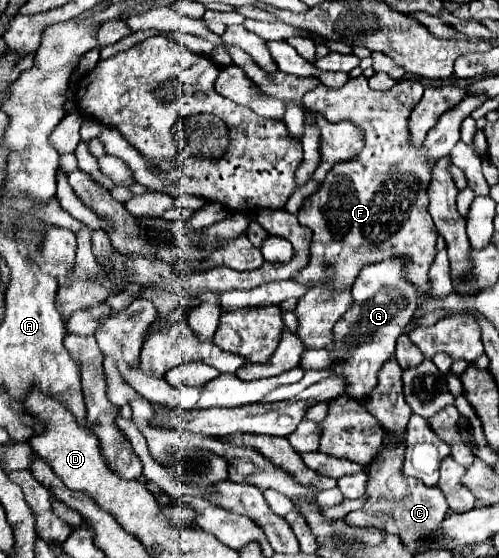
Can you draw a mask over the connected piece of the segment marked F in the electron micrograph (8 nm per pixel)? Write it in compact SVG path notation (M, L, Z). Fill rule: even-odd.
M360 75L356 79L348 79L348 83L340 89L318 85L316 89L308 91L302 97L306 111L316 111L318 115L326 117L330 123L352 121L352 123L360 125L366 131L366 145L350 161L336 165L326 175L320 191L314 197L308 197L308 205L298 211L300 223L310 227L314 231L314 237L312 237L310 261L300 273L294 275L294 281L302 283L306 287L328 283L326 265L330 265L330 267L334 267L332 285L336 291L342 291L342 289L350 289L354 285L362 267L384 261L384 259L402 257L402 259L406 259L402 275L406 277L406 281L410 281L416 287L418 297L428 297L432 293L428 271L436 257L436 239L438 239L438 231L434 229L432 217L428 213L428 185L432 181L432 173L426 165L426 149L412 147L408 143L410 141L408 117L410 117L414 105L420 101L420 97L406 97L406 87L408 87L406 83L408 81L396 83L392 89L376 93L364 83L364 75ZM366 235L386 235L386 239L380 243L372 243L370 239L366 239Z

